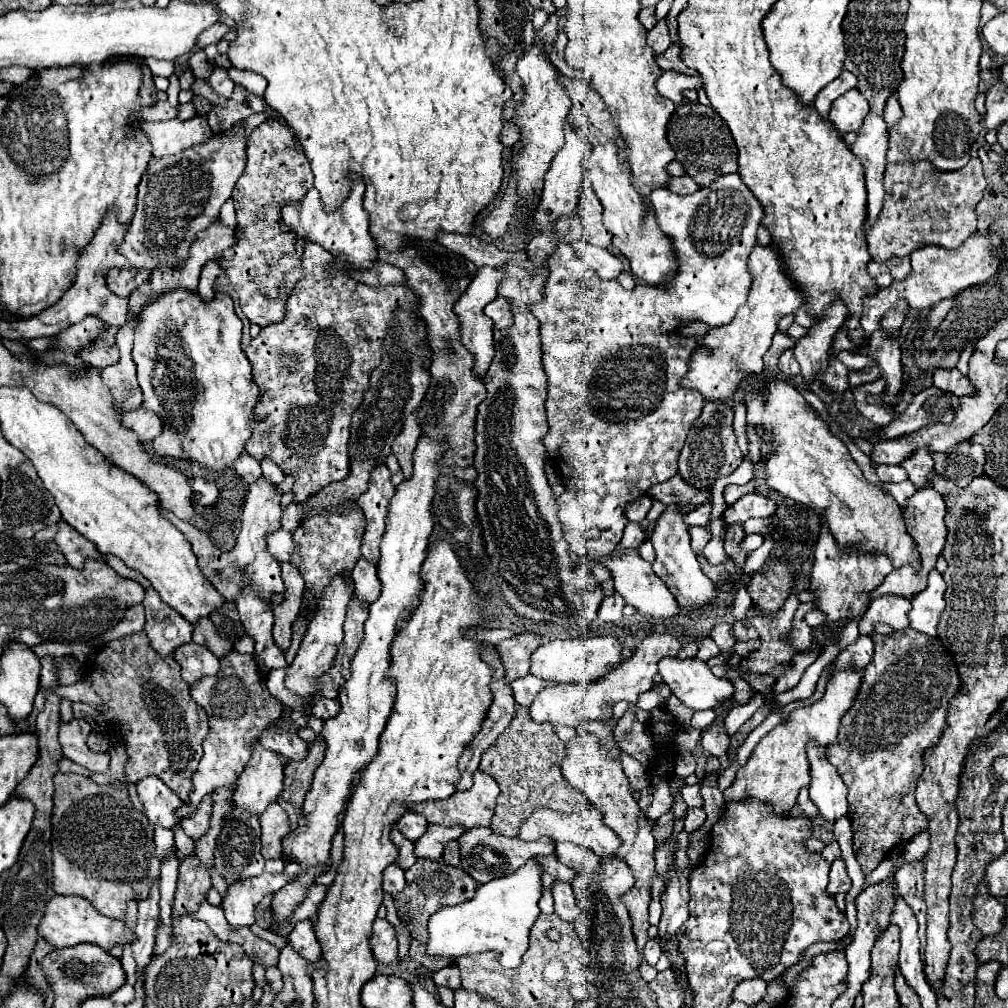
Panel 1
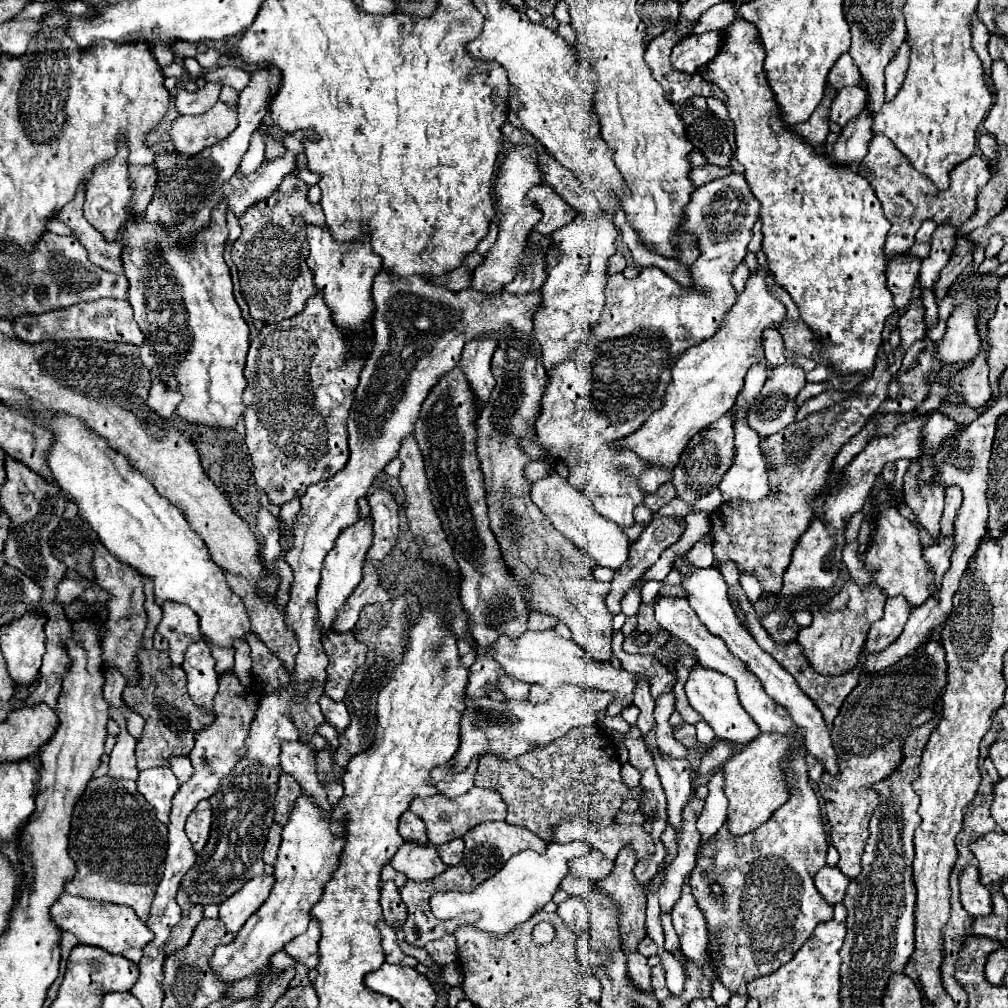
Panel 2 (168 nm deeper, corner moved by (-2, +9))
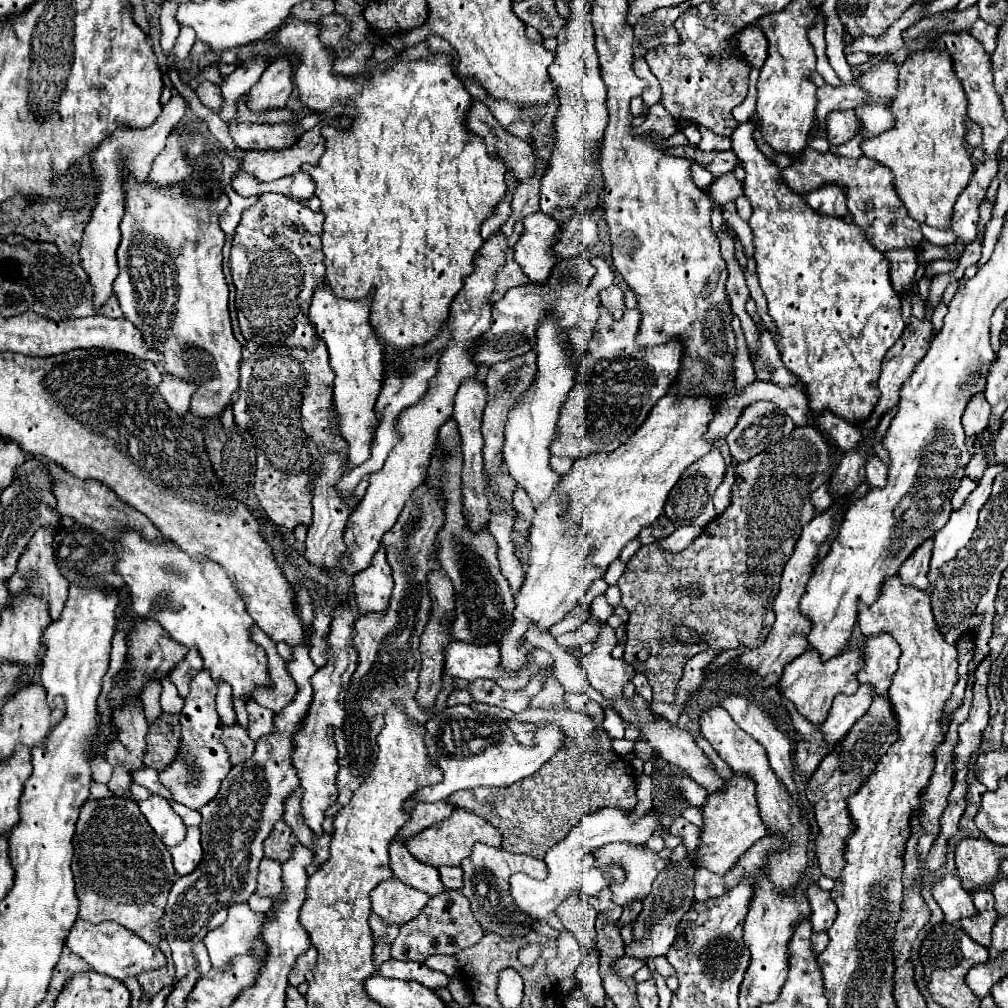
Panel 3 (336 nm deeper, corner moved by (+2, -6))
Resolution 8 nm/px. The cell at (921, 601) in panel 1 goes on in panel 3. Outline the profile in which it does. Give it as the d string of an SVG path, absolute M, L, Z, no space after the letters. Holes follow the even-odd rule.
M990 465L988 471L984 471L978 487L966 497L964 505L956 511L952 511L948 523L936 533L934 537L934 547L932 547L932 563L930 563L930 583L934 583L936 579L940 579L940 567L954 559L956 553L960 551L960 547L964 547L970 537L972 531L976 529L976 521L978 521L978 513L984 507L984 503L990 497L992 491L992 483L996 479L996 475L1004 473L1006 465Z

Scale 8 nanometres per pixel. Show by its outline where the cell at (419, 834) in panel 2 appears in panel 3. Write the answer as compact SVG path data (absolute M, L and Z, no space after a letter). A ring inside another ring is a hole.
M398 841L390 843L390 867L392 867L392 875L396 879L400 879L402 883L408 883L414 889L428 893L430 897L444 891L438 869L416 861L408 853L408 849Z

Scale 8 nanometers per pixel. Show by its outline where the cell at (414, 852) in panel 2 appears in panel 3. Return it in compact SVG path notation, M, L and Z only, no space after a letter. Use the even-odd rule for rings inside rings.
M394 877L380 883L370 893L372 911L382 919L384 925L408 923L410 919L418 917L418 913L428 903L428 899L430 897L424 891L408 887Z

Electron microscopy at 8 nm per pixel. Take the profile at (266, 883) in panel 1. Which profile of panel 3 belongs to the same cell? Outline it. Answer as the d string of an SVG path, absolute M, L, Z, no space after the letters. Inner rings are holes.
M246 903L234 905L228 911L228 919L206 933L204 945L210 955L212 969L228 971L232 961L250 951L252 939L262 929L262 913L254 913Z

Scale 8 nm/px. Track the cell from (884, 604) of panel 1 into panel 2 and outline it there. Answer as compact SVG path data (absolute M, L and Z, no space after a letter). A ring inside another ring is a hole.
M890 596L886 600L884 616L876 624L872 624L866 638L866 648L870 654L884 650L888 644L892 644L900 636L910 616L910 610L912 606L908 604L908 600L904 600L904 596Z

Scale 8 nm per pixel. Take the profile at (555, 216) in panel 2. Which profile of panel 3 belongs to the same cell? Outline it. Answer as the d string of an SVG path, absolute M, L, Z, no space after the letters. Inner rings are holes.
M542 211L528 215L524 219L524 227L526 231L514 247L514 261L522 267L528 281L544 283L556 265L552 247L560 227L550 215L544 215Z

